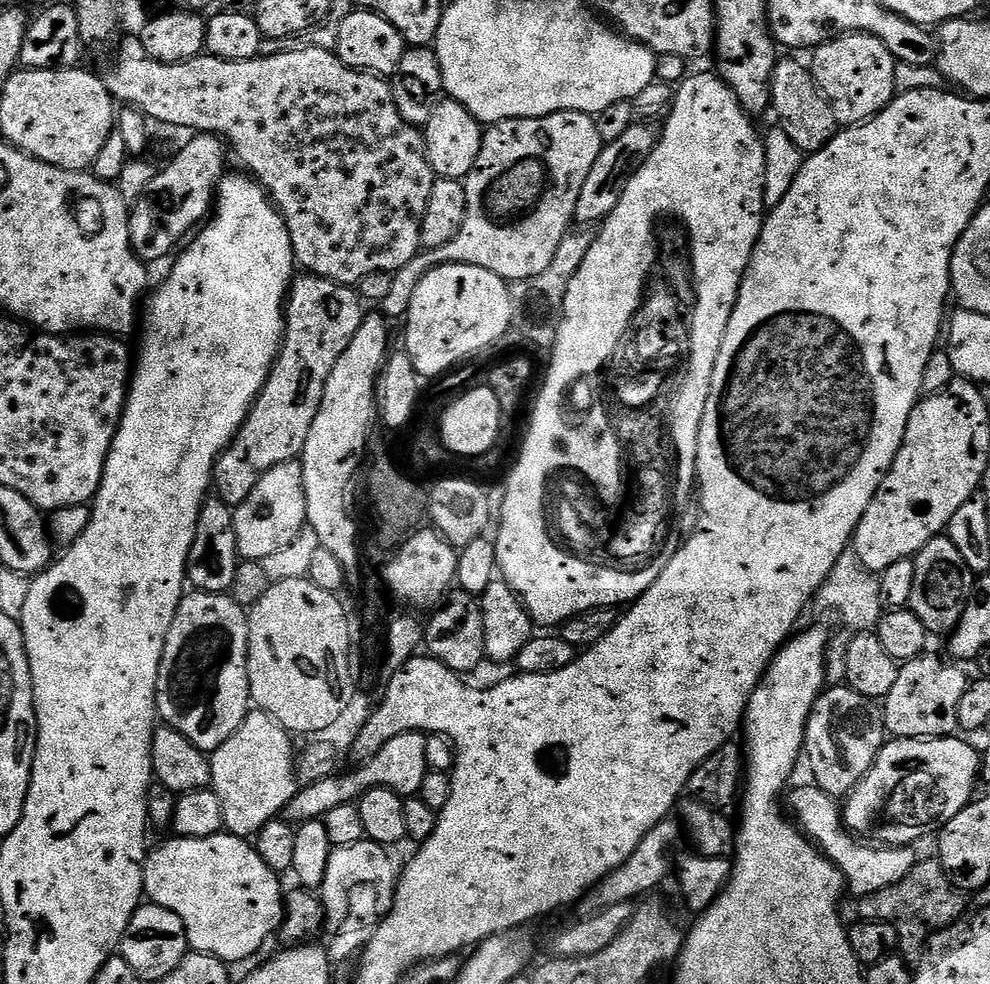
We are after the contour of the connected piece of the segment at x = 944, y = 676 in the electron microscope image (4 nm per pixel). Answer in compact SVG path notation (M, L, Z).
M925 654L916 656L901 667L898 682L894 682L890 694L882 701L884 727L889 737L930 740L948 738L955 733L952 731L957 731L958 702L962 702L962 694L966 694L970 676L960 669L963 667L959 663L944 660Z

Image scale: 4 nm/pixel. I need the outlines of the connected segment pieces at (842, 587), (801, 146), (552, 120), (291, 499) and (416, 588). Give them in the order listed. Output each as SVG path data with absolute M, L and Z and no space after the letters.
M855 551L843 552L834 562L834 570L826 578L826 582L816 592L815 607L829 608L836 612L840 619L840 633L833 635L828 641L828 671L826 680L829 685L840 686L845 683L846 650L849 640L853 640L860 632L870 632L879 624L882 613L885 611L880 593L880 578L875 572L856 557Z
M777 59L770 81L770 112L771 115L776 115L775 123L784 131L786 138L790 138L790 142L794 142L794 146L798 146L798 150L805 154L822 150L822 146L830 143L838 131L832 104L824 97L824 91L816 85L816 79L813 78L807 63L799 64L796 60Z
M555 112L549 116L499 120L491 125L484 133L482 150L478 150L478 162L474 162L474 170L470 170L470 174L462 181L466 190L466 218L458 234L441 248L421 250L417 256L410 258L410 262L406 262L406 266L402 266L402 270L395 272L390 294L382 298L379 311L388 318L407 317L418 282L439 264L482 266L482 270L490 270L509 282L529 280L542 274L542 270L554 262L558 246L573 227L578 194L582 194L586 174L590 174L594 162L598 162L598 154L604 145L595 119L587 112Z
M299 462L279 464L260 479L254 490L250 490L246 502L235 505L236 549L245 560L263 562L270 554L278 554L278 550L290 546L307 522L304 465Z
M417 530L395 549L392 561L384 568L384 580L388 588L404 604L413 604L416 608L424 608L427 604L436 606L445 599L446 593L456 584L456 567L458 566L458 552L452 543L435 530Z

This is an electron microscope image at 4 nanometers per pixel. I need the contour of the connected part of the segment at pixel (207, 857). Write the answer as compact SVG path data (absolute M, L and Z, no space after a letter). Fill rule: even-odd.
M221 834L219 836L211 836L210 838L171 838L165 844L160 844L151 849L148 853L148 859L144 861L144 894L151 903L162 906L166 910L170 910L174 914L178 914L178 918L182 918L182 922L186 926L186 934L188 935L188 946L191 951L205 952L208 956L216 956L218 959L227 962L229 965L235 966L239 960L248 960L272 935L281 931L286 915L286 888L280 885L281 877L274 870L270 870L270 866L266 866L266 862L262 862L262 858L256 852L255 847L245 837L233 836L231 834Z

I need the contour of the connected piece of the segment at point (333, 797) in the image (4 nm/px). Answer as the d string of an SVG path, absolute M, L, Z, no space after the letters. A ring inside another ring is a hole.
M400 732L378 750L378 754L367 757L353 772L341 771L330 778L322 778L322 782L305 784L297 791L296 796L288 803L286 816L289 821L303 822L307 820L323 820L330 810L343 804L359 801L370 790L389 788L405 798L419 796L422 782L429 772L426 762L426 735L423 732Z

